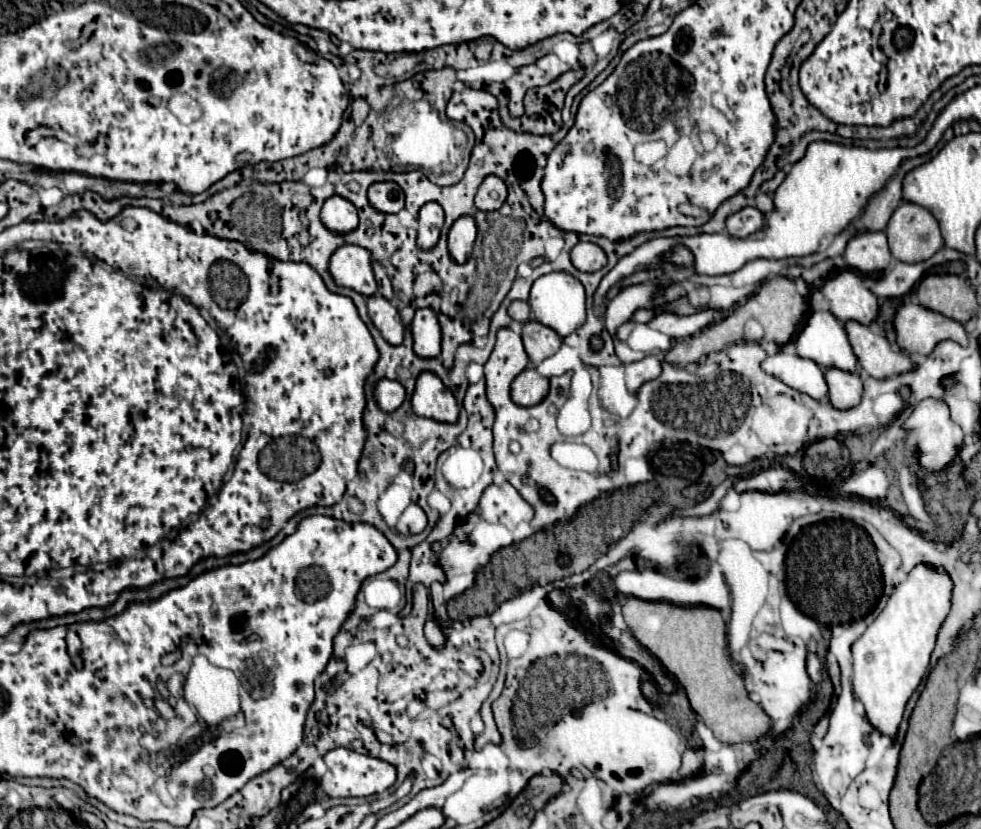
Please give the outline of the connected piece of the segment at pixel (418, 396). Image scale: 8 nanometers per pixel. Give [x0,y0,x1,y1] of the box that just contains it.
[413,372,459,422]

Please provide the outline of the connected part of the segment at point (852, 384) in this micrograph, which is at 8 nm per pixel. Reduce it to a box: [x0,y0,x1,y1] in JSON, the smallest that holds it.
[825,368,863,408]

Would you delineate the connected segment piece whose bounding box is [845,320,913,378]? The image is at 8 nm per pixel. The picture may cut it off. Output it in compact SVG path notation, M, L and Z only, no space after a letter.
M849 320L845 322L845 332L861 368L865 368L873 378L887 378L913 368L913 362L907 356L891 350L887 338L875 334L869 326Z

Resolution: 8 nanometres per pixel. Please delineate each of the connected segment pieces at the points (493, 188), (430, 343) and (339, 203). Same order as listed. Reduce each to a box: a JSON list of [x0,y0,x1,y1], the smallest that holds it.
[[475,176,507,210],[411,308,441,358],[321,194,359,232]]

